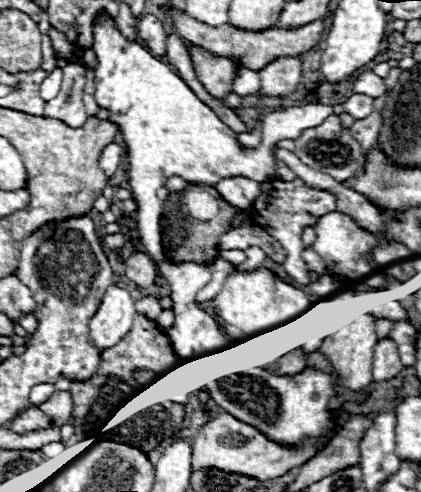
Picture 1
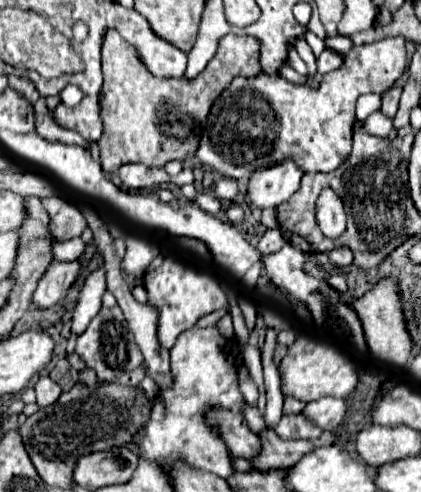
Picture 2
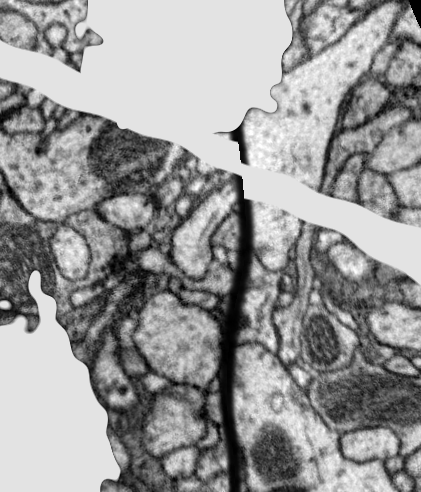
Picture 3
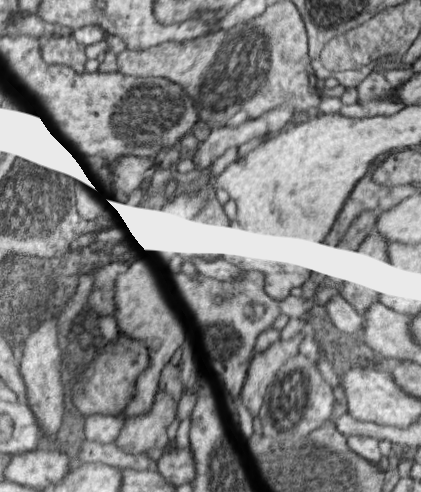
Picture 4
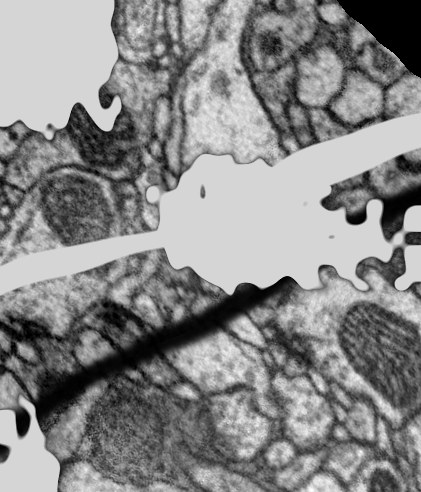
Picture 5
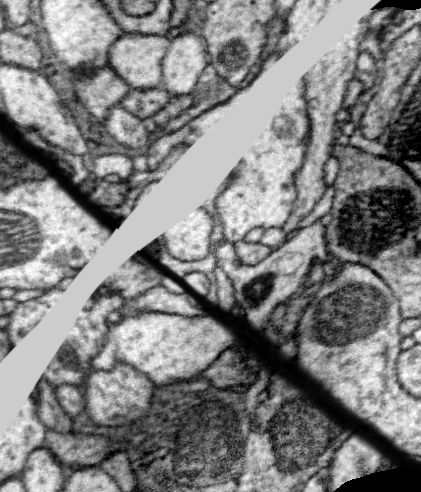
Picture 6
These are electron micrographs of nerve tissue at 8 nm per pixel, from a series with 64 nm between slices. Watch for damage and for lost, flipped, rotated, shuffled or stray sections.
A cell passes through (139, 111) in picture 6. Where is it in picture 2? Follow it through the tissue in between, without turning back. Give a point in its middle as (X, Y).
(35, 256)

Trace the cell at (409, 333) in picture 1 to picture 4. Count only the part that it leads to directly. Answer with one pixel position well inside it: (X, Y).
(140, 434)

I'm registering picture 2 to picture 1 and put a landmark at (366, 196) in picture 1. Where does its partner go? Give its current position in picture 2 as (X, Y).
(153, 380)

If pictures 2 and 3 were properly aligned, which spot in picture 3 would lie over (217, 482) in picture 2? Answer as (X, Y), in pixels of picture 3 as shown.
(272, 490)

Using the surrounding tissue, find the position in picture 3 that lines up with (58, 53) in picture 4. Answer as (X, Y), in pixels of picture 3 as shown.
(17, 124)

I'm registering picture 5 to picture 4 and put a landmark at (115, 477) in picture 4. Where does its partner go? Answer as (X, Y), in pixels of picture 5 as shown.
(333, 471)

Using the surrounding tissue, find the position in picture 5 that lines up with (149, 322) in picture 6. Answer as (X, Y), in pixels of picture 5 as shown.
(228, 346)

